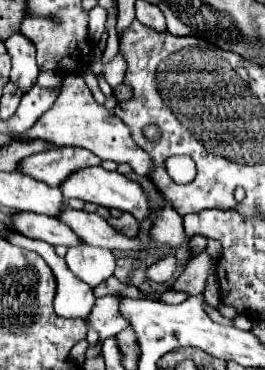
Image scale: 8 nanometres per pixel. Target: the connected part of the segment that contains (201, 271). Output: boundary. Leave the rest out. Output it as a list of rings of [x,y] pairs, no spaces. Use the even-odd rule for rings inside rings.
[[[207,254],[191,258],[189,264],[185,266],[183,274],[178,277],[170,289],[183,291],[194,296],[201,294],[205,288],[205,280],[207,280],[211,264],[213,264],[213,260]]]

